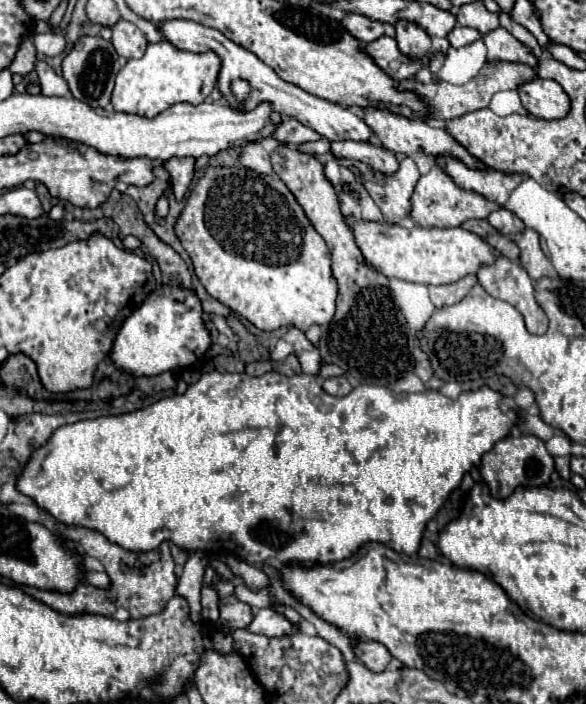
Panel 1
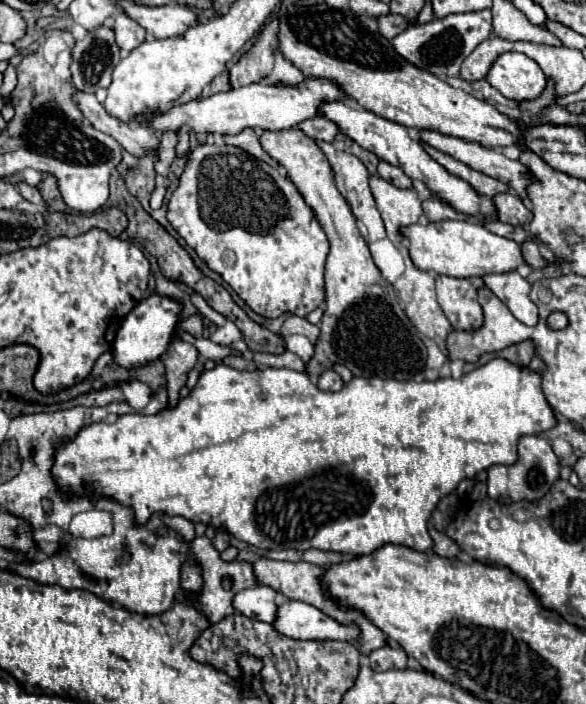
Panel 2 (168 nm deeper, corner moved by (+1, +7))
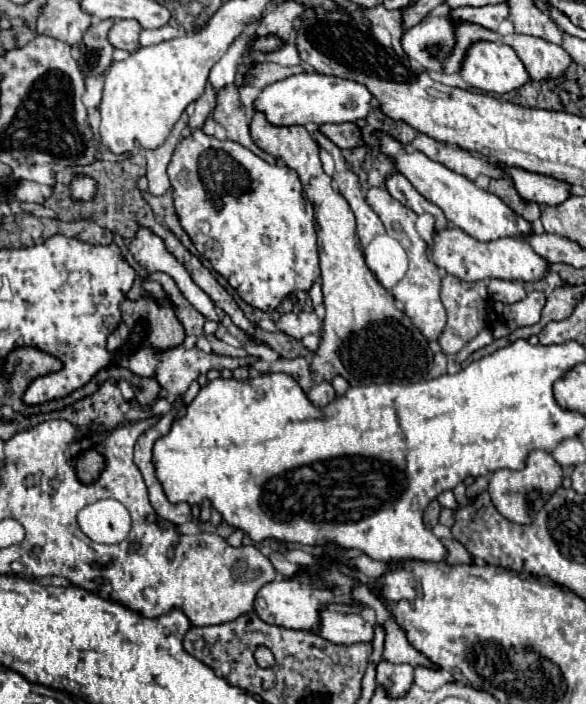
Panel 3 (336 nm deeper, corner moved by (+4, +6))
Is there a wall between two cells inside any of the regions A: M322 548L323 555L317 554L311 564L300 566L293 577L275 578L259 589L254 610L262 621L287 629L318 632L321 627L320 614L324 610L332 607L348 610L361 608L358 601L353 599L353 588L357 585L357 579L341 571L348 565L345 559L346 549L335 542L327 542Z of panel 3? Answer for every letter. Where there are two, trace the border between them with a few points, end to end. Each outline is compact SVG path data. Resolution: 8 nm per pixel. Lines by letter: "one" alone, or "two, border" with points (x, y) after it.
A: one

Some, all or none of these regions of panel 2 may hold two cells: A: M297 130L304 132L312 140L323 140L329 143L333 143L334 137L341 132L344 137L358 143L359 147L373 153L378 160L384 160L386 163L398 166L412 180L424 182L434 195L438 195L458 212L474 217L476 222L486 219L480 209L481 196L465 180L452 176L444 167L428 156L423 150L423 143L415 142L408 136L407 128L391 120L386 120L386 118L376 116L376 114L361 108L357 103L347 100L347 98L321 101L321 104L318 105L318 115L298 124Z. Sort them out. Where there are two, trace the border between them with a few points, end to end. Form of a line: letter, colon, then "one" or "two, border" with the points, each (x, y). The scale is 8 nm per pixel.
A: two, border (318, 115), (320, 114), (330, 119), (339, 131)

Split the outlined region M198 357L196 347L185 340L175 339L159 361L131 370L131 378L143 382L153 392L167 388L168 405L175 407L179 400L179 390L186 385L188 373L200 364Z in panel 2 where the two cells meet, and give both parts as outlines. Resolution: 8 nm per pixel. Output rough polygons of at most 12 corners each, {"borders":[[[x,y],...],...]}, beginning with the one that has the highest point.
{"borders":[[[175,339],[164,363],[169,407],[200,364],[196,347]],[[164,363],[131,370],[131,378],[153,392],[166,388]]]}

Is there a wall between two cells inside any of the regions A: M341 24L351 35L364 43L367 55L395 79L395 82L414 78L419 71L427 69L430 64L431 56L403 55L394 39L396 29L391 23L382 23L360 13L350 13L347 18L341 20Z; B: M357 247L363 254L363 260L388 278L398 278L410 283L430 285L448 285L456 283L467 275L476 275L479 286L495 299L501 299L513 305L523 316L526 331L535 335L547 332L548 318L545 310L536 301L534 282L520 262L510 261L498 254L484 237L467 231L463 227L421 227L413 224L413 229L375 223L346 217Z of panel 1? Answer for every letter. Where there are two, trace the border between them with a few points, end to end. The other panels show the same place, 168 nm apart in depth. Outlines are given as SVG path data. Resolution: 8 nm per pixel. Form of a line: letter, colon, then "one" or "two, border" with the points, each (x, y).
A: two, border (394, 37), (384, 35), (368, 42), (364, 46)
B: two, border (498, 254), (496, 259), (490, 264), (483, 264), (476, 274)

